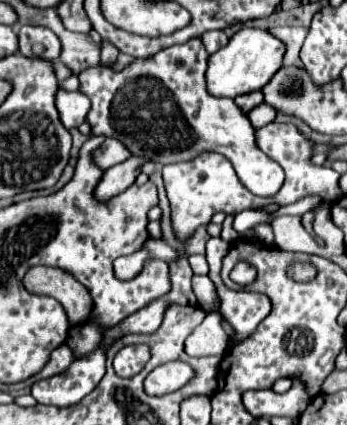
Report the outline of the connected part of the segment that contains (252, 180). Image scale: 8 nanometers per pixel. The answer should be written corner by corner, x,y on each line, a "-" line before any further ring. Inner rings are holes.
197,37
183,45
167,47
149,59
135,59
123,71
113,71
111,67
103,67
103,65
81,71
79,89
91,99
91,111
87,115
87,121
95,135
119,139
131,151
131,155
147,157
151,163
161,167
169,163
191,161
201,153
221,153
233,163
241,183
251,193
261,197
271,197
283,185
283,169
257,147
255,127
251,125
249,117
243,115
243,111
239,111
239,107
231,99
215,99
207,95
207,89
205,89
207,59
209,59
209,53
205,51
201,39
-
159,81
163,89
167,89
169,93
167,99
159,99

